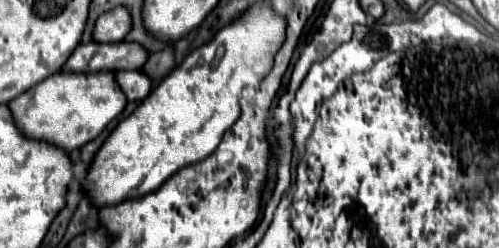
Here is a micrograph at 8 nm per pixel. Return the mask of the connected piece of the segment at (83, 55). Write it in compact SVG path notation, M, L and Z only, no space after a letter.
M85 43L65 63L65 69L71 71L125 71L125 69L143 69L149 59L149 51L141 43Z

